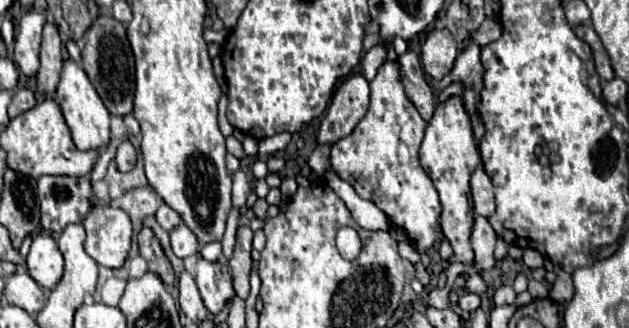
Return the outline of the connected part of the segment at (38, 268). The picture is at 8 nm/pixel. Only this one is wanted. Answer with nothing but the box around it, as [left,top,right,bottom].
[26,235,64,289]

